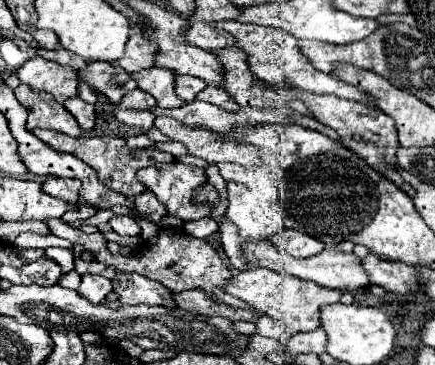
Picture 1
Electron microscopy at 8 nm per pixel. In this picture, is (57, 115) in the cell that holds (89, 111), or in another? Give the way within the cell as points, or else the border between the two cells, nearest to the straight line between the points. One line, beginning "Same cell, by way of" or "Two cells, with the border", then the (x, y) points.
Two cells, with the border (63, 104), (63, 106), (68, 110), (68, 113), (71, 113), (72, 117), (75, 118), (77, 124), (79, 124), (80, 129), (82, 131)

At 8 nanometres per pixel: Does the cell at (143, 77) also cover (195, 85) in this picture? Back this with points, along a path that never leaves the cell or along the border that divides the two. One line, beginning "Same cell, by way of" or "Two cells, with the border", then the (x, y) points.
Two cells, with the border (176, 75), (174, 83), (175, 92), (177, 93), (177, 96), (179, 96), (179, 98), (183, 100), (184, 103)

